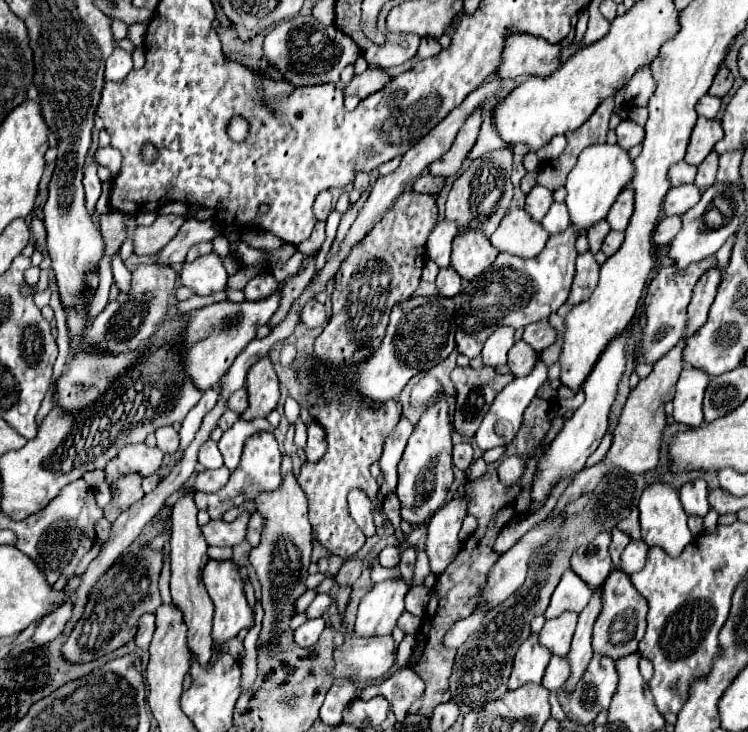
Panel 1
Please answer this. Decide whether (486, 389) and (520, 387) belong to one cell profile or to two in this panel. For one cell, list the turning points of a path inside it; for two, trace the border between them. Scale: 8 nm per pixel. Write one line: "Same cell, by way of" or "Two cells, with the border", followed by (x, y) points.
Two cells, with the border (474, 439), (492, 402), (515, 377)

